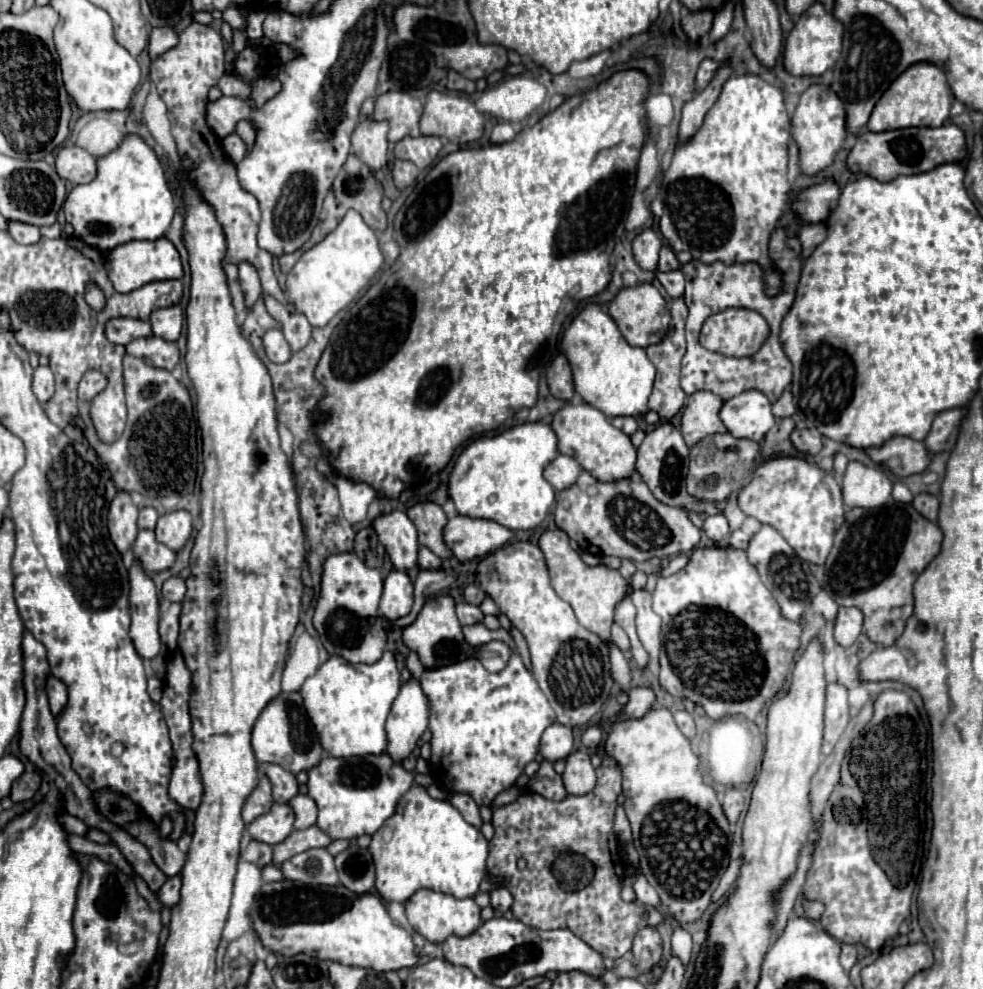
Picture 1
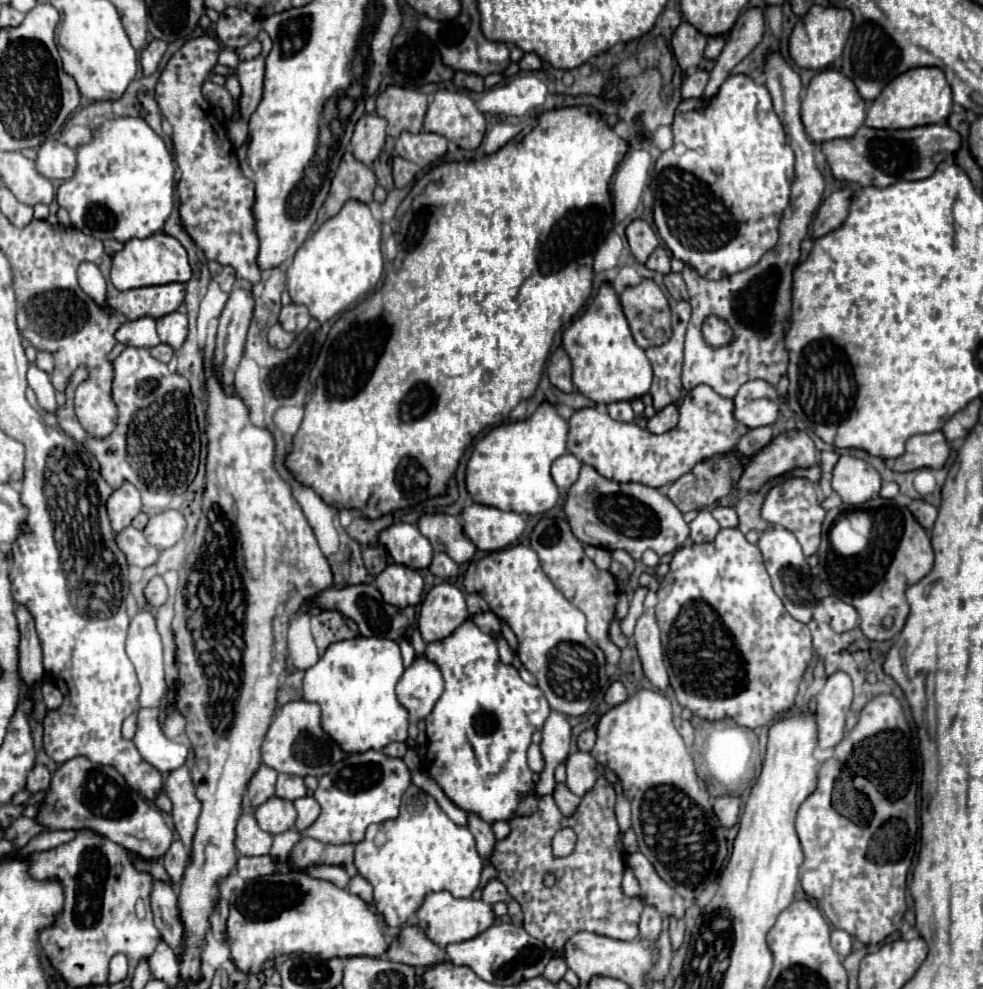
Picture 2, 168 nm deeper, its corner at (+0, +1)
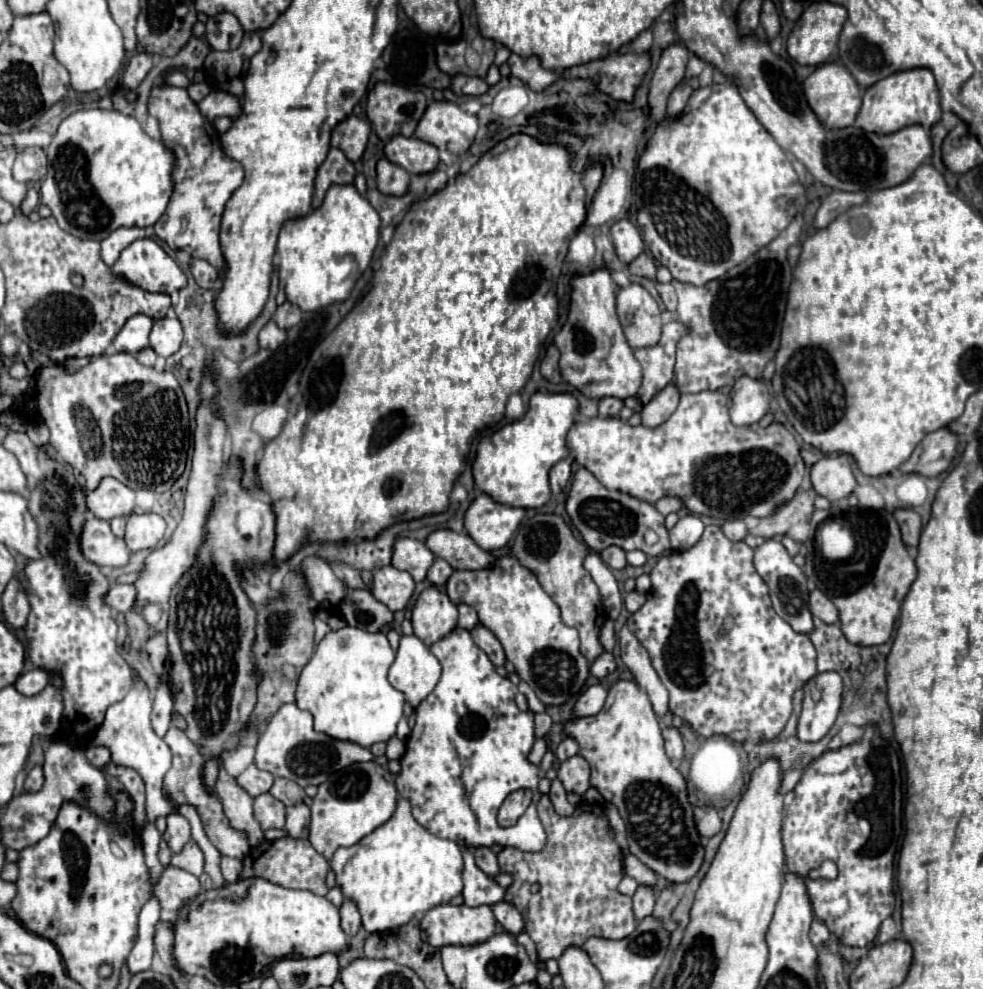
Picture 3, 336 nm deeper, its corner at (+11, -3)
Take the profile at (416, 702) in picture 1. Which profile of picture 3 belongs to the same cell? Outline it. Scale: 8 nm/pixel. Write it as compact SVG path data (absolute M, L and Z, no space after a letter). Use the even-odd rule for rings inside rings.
M402 635L396 661L390 667L388 681L404 693L406 703L414 709L424 701L440 679L440 663L416 635Z

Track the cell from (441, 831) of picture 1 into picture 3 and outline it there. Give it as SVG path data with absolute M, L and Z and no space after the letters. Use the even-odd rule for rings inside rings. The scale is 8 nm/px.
M400 799L396 813L354 847L340 847L330 867L344 895L358 903L366 931L386 931L406 925L434 905L450 903L462 893L462 851L450 839L432 835L412 817L408 799Z

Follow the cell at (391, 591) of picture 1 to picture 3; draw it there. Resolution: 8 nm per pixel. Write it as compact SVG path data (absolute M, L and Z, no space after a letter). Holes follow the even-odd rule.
M392 565L374 571L374 581L370 587L374 599L384 603L390 611L400 611L408 605L414 593L414 579Z

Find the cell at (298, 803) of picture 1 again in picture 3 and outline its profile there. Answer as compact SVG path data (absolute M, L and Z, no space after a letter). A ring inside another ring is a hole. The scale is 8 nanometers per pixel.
M298 803L286 809L286 831L290 837L306 839L310 827L310 807L306 803Z

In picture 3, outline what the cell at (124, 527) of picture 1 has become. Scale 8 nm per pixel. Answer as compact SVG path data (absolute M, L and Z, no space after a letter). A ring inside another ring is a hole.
M106 477L98 489L88 493L86 503L98 519L110 521L114 517L128 517L134 509L134 491L114 477Z

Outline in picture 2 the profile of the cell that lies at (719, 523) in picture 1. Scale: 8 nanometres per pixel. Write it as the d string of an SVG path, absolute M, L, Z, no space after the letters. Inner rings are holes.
M701 509L697 513L697 517L689 523L689 529L691 529L689 539L693 543L705 543L705 541L713 541L721 527L719 527L717 519L713 519L709 509Z

